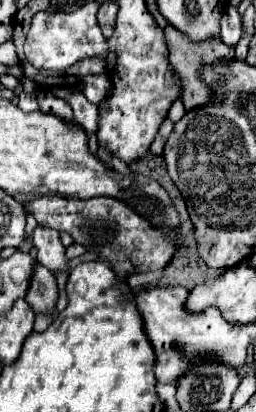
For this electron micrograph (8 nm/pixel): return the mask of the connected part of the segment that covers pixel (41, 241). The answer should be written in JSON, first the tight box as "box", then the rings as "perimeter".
{"box":[33,228,69,276],"perimeter":[[[35,228],[33,244],[37,248],[37,262],[49,268],[55,276],[67,272],[69,258],[65,256],[65,246],[59,240],[59,232],[51,228]]]}

